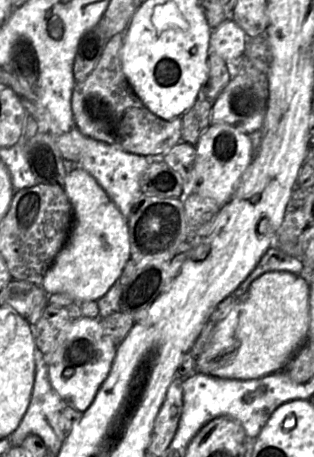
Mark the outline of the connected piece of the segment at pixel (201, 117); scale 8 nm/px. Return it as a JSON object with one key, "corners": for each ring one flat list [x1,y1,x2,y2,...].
{"corners":[[204,88,198,94,198,98,191,108,182,116,183,142,196,145,203,131,211,124,211,110,213,102,204,97]]}

